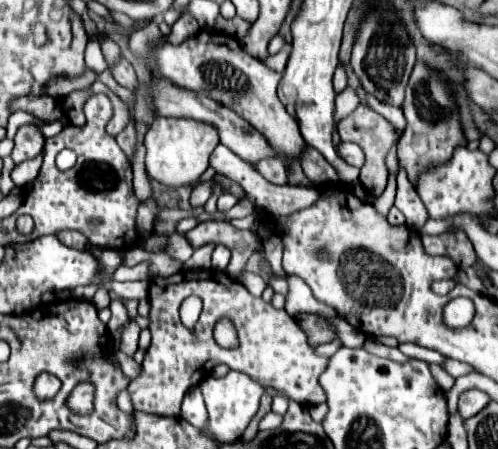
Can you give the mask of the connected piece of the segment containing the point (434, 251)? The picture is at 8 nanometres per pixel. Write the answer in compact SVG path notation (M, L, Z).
M456 232L456 236L448 236L448 234L422 236L422 246L424 246L426 254L448 256L460 268L474 266L478 262L472 242L466 236L460 236L460 232Z

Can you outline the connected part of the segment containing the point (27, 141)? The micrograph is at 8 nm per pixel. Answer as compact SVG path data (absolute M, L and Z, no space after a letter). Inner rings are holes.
M34 124L20 126L18 132L16 132L14 142L16 144L14 144L14 150L12 150L12 160L16 164L36 158L44 148L44 138L38 132L38 126L34 126Z

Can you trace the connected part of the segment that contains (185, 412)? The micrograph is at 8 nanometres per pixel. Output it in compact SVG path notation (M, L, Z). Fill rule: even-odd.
M192 388L192 390L184 396L180 416L182 416L184 420L188 420L188 422L190 422L192 426L196 426L196 428L202 428L202 426L204 426L206 406L204 406L204 400L202 400L202 396L200 396L200 388Z

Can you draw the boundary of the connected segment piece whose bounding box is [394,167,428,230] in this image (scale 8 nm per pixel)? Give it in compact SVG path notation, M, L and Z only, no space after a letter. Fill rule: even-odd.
M400 167L398 170L398 190L396 190L394 206L406 216L406 226L412 228L412 230L418 230L428 220L428 214L424 212L424 204L422 204L418 192L408 182L406 171Z

